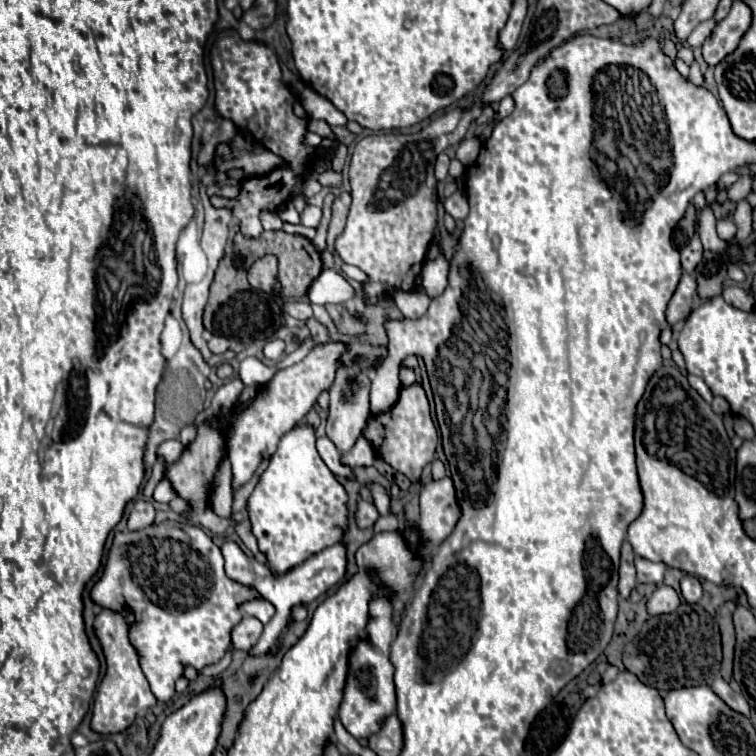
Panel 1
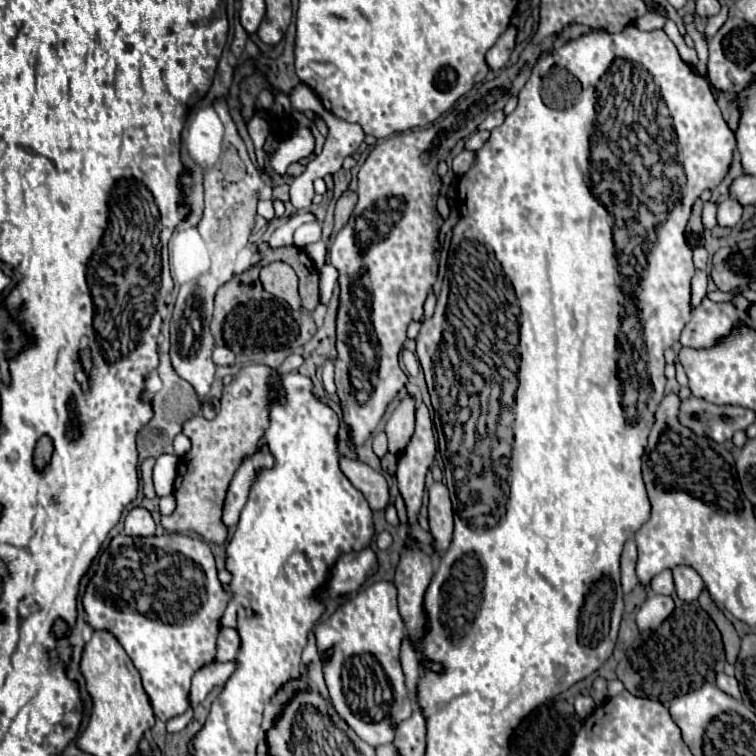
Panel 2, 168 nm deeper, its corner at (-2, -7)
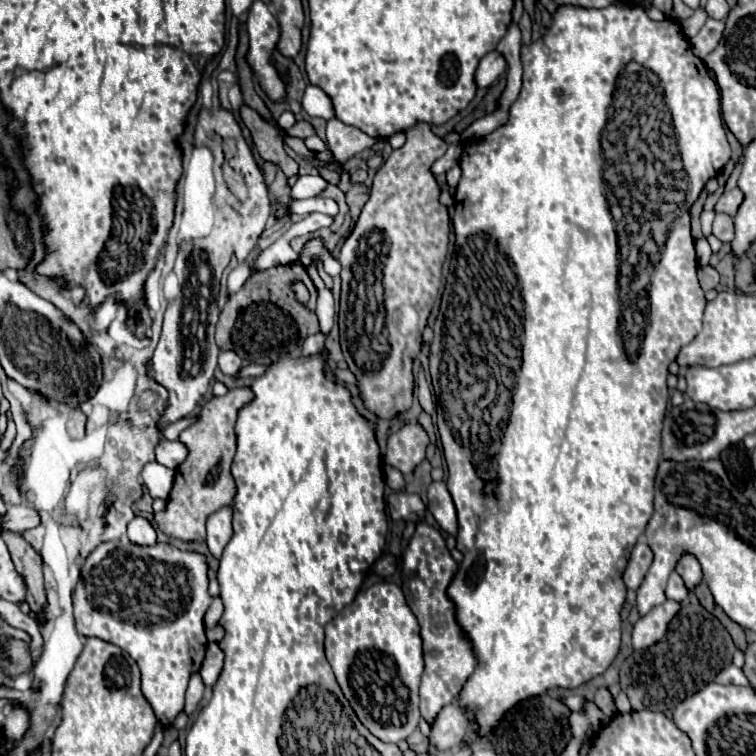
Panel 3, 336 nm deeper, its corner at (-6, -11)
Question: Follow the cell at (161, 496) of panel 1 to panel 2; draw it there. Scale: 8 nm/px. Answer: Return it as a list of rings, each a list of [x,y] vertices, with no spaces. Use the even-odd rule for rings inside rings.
[[[160,455],[156,459],[156,465],[154,465],[154,489],[156,489],[156,495],[158,497],[164,497],[164,495],[172,495],[172,483],[176,479],[176,467],[178,467],[178,457],[176,455]]]

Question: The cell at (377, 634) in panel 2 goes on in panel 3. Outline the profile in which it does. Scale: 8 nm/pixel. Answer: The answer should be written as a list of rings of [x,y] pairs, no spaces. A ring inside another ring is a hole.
[[[390,581],[374,583],[372,587],[360,591],[356,599],[326,625],[324,651],[336,675],[336,681],[344,691],[344,697],[348,699],[350,707],[358,715],[360,723],[364,723],[364,727],[368,727],[368,731],[372,731],[372,735],[376,735],[384,743],[398,743],[406,739],[418,727],[420,721],[418,687],[420,675],[424,671],[424,661],[418,631],[418,621],[406,605],[402,589]]]

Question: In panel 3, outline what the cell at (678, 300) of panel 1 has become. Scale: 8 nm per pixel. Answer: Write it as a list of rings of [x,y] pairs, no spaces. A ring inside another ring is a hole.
[[[710,265],[699,267],[697,271],[700,286],[704,291],[715,288],[715,285],[720,281],[719,273]]]

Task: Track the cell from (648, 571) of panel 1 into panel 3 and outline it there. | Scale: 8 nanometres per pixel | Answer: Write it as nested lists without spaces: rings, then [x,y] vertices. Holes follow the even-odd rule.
[[[672,571],[670,573],[670,579],[668,579],[668,587],[666,587],[666,597],[668,599],[674,599],[674,601],[682,601],[682,599],[686,599],[688,593],[690,591],[686,589],[682,577],[676,571]]]

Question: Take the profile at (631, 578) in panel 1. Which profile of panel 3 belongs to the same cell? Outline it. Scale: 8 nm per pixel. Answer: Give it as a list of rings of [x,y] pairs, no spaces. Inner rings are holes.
[[[640,539],[634,545],[630,559],[628,559],[628,565],[624,569],[624,585],[628,589],[638,589],[648,567],[650,567],[650,563],[652,563],[652,551],[650,551],[648,543],[644,539]]]

